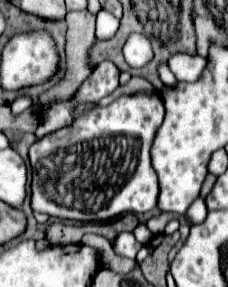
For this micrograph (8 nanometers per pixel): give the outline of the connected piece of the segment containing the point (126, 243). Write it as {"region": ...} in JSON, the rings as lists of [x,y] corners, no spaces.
{"region":[[[132,232],[118,234],[118,238],[114,242],[114,252],[120,254],[120,256],[126,256],[126,258],[136,258],[136,252],[140,248],[142,248],[142,244],[136,242],[136,238],[132,236]]]}

